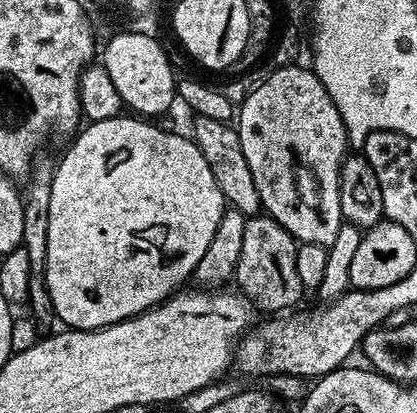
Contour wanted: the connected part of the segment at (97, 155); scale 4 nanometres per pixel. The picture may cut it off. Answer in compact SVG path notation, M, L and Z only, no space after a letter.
M132 114L91 121L75 133L71 141L73 144L65 150L60 165L55 165L50 190L45 285L56 311L56 320L69 329L89 332L95 328L114 326L118 322L148 312L177 290L183 289L187 285L184 283L193 279L198 262L202 262L202 254L206 254L210 241L214 239L214 230L218 230L218 222L222 222L226 201L222 190L218 190L218 182L214 182L214 174L210 174L210 166L206 166L206 158L202 158L202 150L198 150L198 146L187 135L179 136L176 132L167 132L166 129L155 128L152 124L155 123Z

